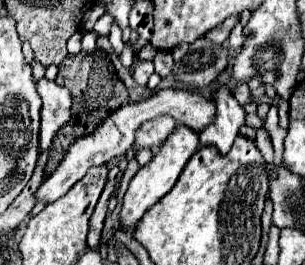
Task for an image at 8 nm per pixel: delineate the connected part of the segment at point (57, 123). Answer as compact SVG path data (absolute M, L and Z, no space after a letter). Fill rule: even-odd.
M48 79L38 81L38 93L42 97L42 149L48 149L58 129L70 121L72 95L66 87L60 87Z

